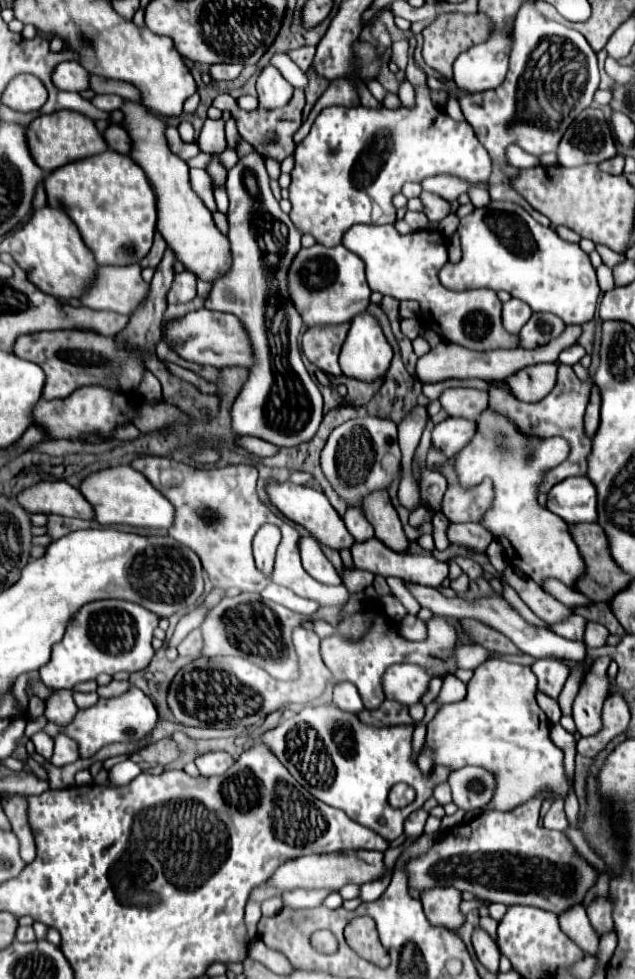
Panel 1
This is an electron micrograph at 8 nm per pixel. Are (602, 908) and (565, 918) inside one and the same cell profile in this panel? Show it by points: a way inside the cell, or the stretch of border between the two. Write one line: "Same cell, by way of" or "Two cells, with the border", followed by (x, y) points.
Two cells, with the border (586, 909), (592, 927), (594, 927), (596, 933), (598, 933), (598, 935), (600, 936)

